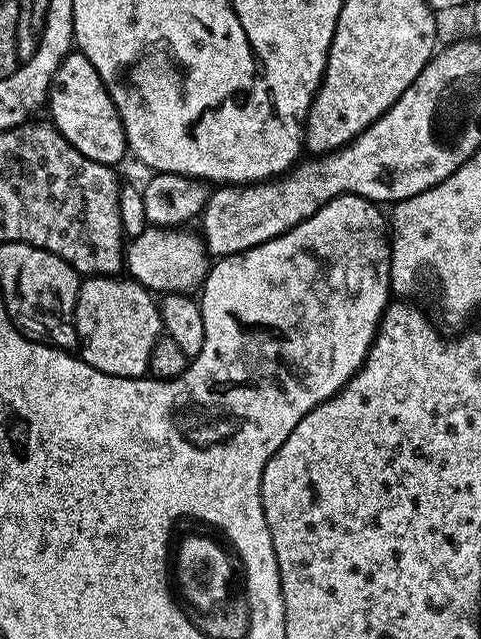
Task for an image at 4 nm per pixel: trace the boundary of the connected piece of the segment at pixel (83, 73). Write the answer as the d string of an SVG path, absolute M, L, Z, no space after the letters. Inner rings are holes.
M81 52L67 54L60 64L50 86L49 110L49 121L62 133L64 140L84 152L88 160L117 167L118 161L127 157L126 133L116 112L116 104L112 104L112 96L108 96L108 88L104 80L100 80L100 72L92 68L92 60L85 58Z

